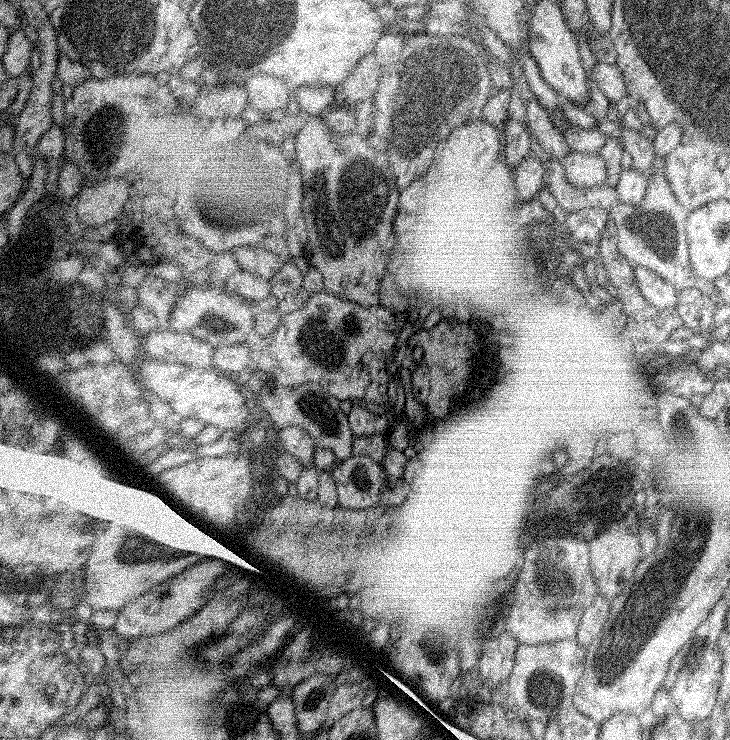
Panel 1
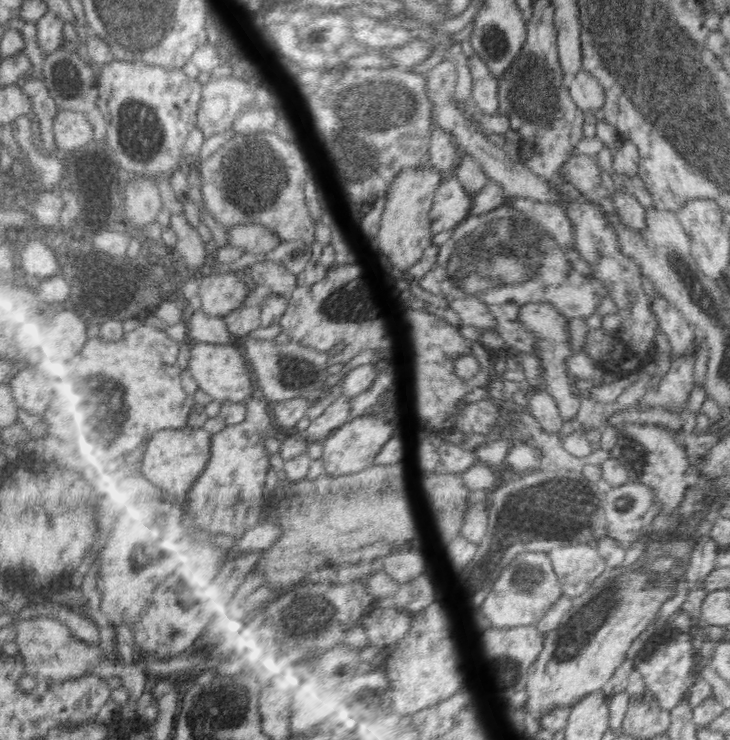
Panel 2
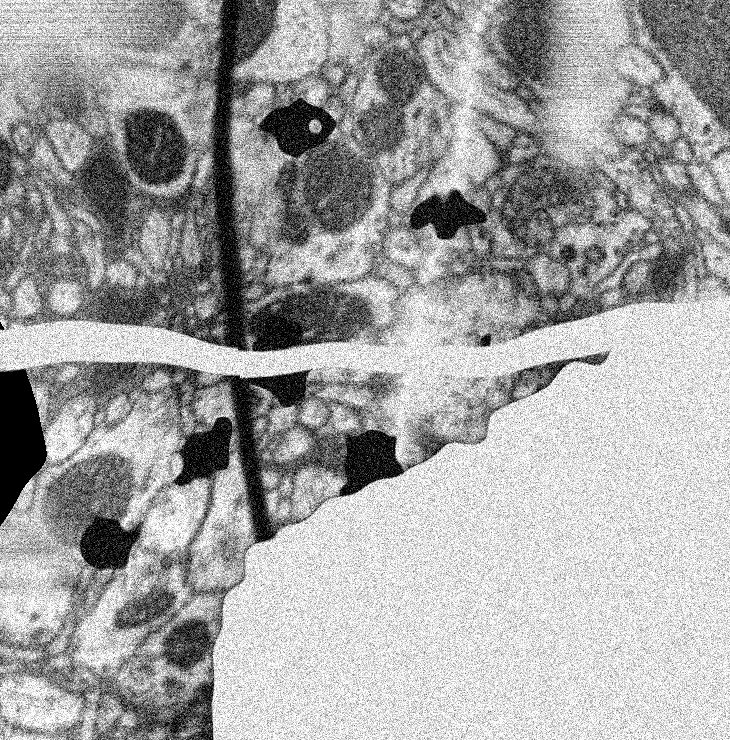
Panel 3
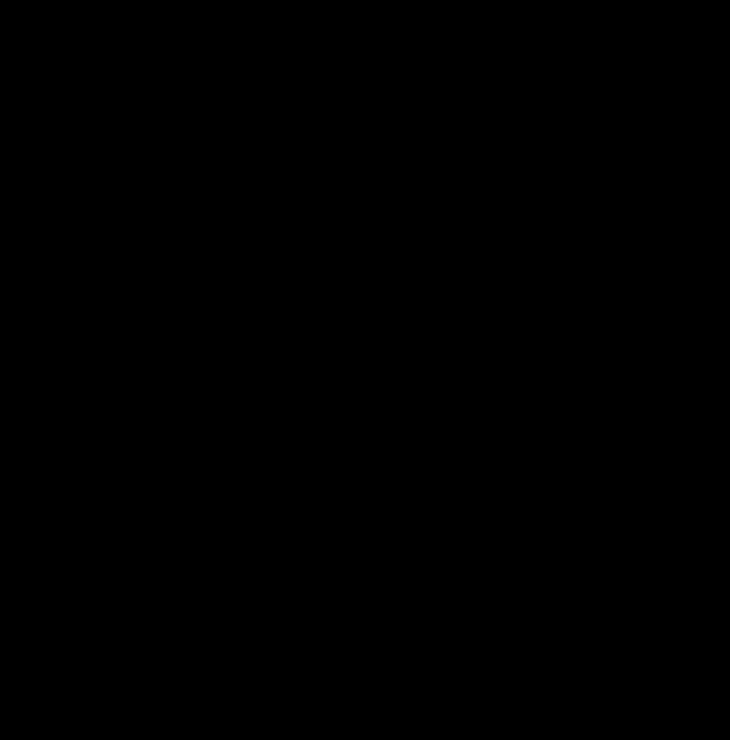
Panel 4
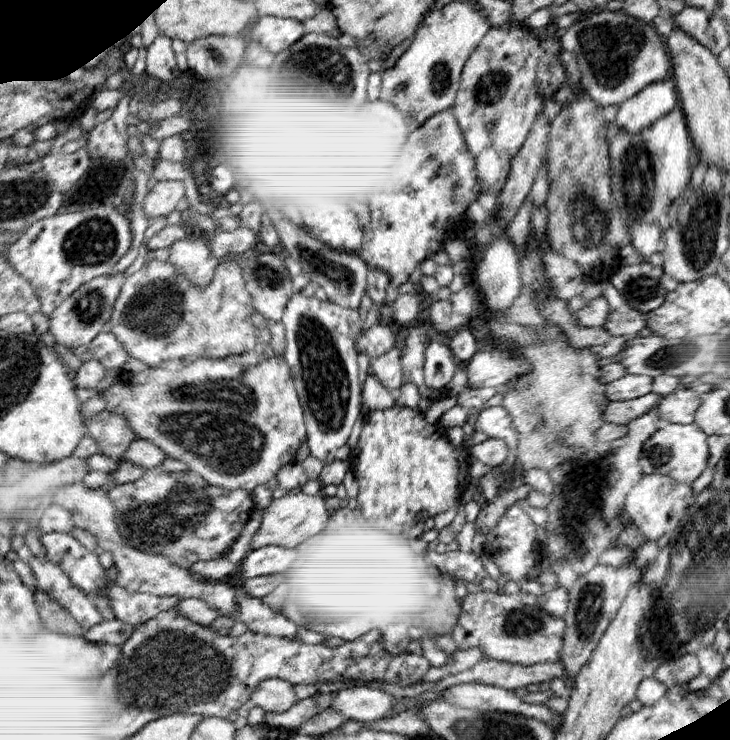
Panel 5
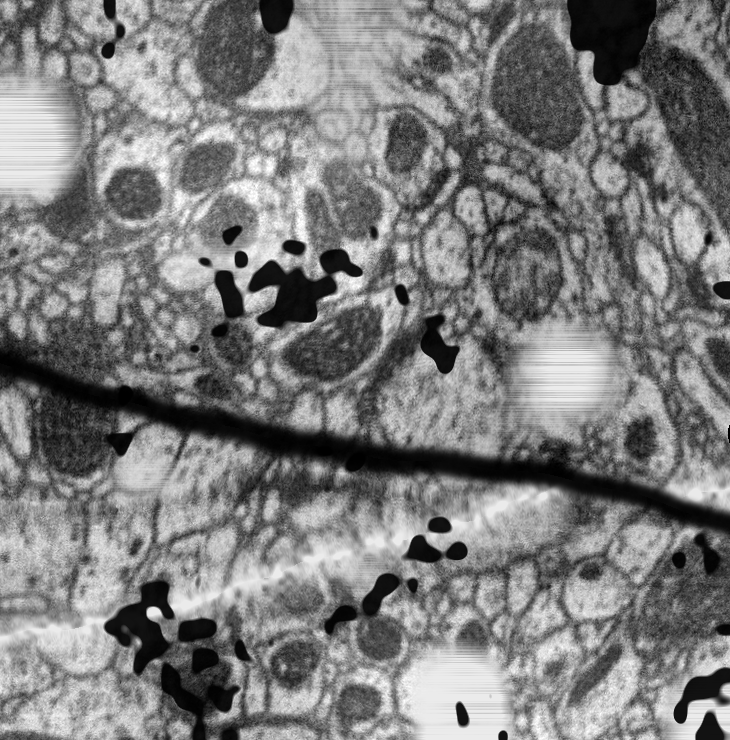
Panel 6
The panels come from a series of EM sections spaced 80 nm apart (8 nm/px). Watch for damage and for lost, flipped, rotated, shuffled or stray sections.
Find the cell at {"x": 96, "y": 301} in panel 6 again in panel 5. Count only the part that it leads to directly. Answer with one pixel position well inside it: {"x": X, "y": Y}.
{"x": 162, "y": 199}

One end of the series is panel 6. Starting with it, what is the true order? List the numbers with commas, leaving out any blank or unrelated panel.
6, 5, 3, 2, 1

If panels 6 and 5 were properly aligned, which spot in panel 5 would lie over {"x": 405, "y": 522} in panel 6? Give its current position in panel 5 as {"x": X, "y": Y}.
{"x": 527, "y": 364}

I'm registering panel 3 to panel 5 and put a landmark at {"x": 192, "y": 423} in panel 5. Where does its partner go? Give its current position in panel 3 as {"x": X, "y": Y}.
{"x": 315, "y": 165}

